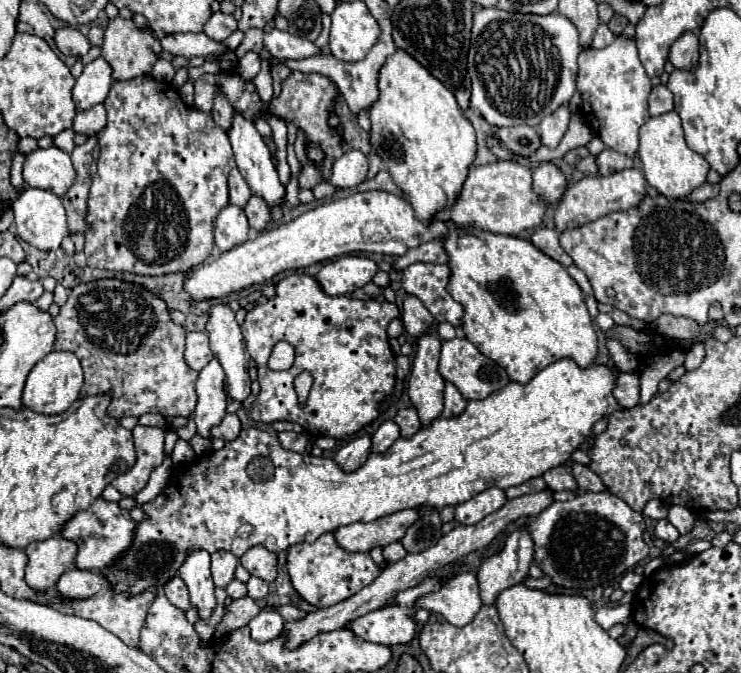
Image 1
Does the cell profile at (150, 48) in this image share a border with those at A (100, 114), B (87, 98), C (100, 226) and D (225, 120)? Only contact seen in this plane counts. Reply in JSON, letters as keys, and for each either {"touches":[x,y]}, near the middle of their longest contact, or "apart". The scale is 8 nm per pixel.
{"A":"apart","B":{"touches":[109,65]},"C":{"touches":[131,78]},"D":"apart"}

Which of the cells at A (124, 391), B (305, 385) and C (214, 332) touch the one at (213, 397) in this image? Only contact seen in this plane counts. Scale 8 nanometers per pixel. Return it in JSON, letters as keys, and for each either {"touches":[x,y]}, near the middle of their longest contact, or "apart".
{"A":{"touches":[195,393]},"B":"apart","C":{"touches":[225,376]}}

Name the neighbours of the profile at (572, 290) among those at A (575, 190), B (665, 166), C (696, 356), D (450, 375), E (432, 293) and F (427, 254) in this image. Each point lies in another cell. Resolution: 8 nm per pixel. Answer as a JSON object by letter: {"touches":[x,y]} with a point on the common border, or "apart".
{"A":"apart","B":"apart","C":"apart","D":{"touches":[486,356]},"E":{"touches":[454,298]},"F":{"touches":[445,251]}}

